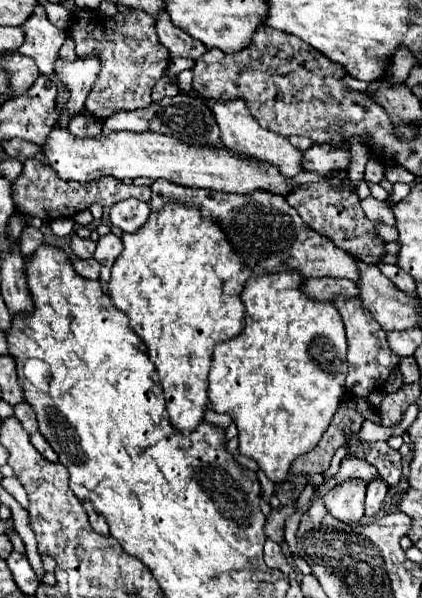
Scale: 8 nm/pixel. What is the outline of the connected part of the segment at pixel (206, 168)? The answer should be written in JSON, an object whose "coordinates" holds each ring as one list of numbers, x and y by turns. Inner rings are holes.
{"coordinates":[[65,124,55,126,47,134,47,142,41,146,45,164,59,174,63,180,93,182,101,176,113,176,119,180,125,178,151,178,151,180,169,180,189,188,205,188,217,192,235,192,235,194,253,194,255,190,265,190,279,196,289,196,297,186,289,178,269,164,259,162,257,158,239,156,227,148,211,148,199,144,185,144,175,136,165,136,153,130,147,132,109,132,93,138,75,138]]}

